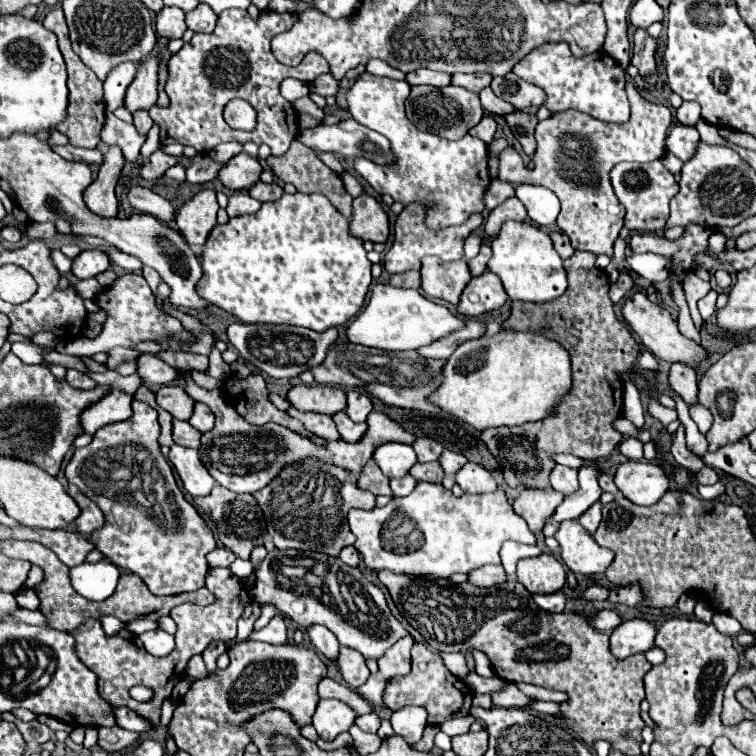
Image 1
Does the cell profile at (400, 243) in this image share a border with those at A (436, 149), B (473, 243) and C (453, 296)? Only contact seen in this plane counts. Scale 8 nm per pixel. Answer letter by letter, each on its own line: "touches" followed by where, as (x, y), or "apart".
A: touches (440, 228)
B: touches (463, 244)
C: touches (439, 258)

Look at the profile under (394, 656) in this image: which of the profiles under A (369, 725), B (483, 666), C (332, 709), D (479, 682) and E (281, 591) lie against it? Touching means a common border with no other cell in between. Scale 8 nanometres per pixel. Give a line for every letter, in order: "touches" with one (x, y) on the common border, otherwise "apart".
A: apart
B: apart
C: apart
D: apart
E: touches (391, 645)

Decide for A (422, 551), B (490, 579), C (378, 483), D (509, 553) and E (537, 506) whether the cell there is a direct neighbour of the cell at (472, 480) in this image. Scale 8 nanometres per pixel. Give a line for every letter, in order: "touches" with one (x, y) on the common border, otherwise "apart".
A: touches (481, 493)
B: apart
C: apart
D: apart
E: apart

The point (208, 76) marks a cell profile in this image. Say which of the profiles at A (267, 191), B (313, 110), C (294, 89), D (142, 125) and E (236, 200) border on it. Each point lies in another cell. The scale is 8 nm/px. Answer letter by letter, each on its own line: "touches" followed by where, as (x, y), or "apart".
A: apart
B: touches (295, 109)
C: touches (286, 78)
D: touches (150, 117)
E: apart

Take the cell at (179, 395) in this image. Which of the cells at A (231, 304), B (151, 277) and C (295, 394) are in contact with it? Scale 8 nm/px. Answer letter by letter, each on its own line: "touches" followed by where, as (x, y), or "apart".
A: apart
B: apart
C: apart

